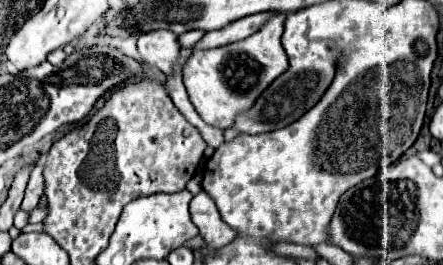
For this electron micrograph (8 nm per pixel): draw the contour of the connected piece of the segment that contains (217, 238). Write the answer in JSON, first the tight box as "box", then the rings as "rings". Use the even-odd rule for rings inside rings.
{"box":[191,193,235,249],"rings":[[[199,193],[191,201],[191,219],[199,229],[199,235],[205,241],[207,249],[225,247],[235,239],[235,231],[219,217],[217,205],[207,193]]]}

